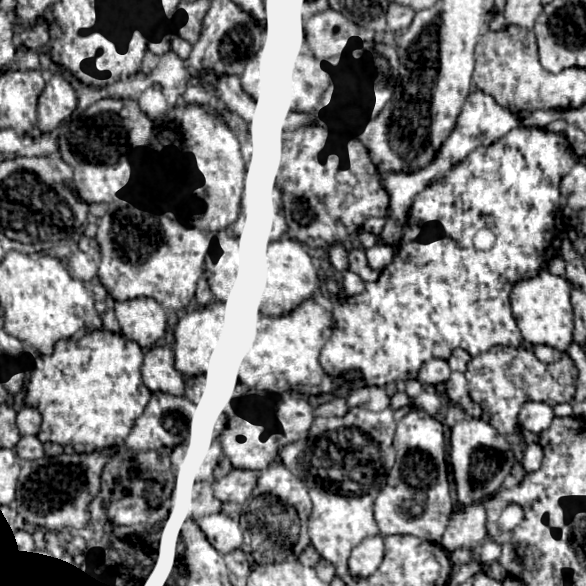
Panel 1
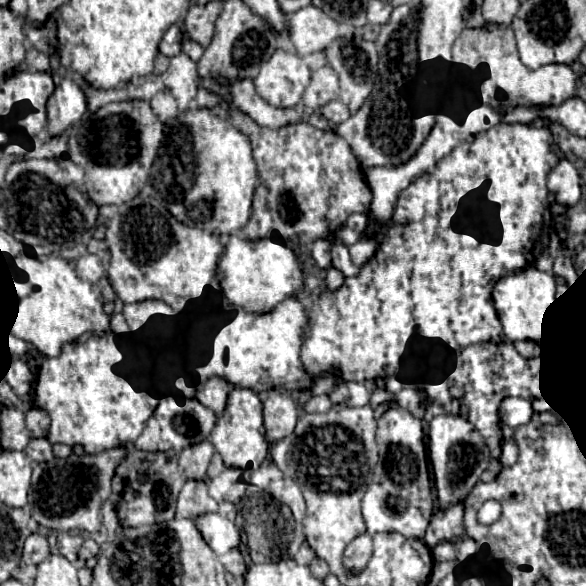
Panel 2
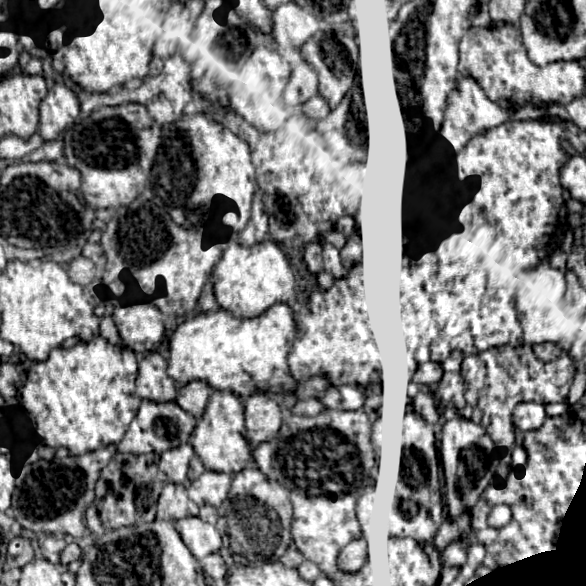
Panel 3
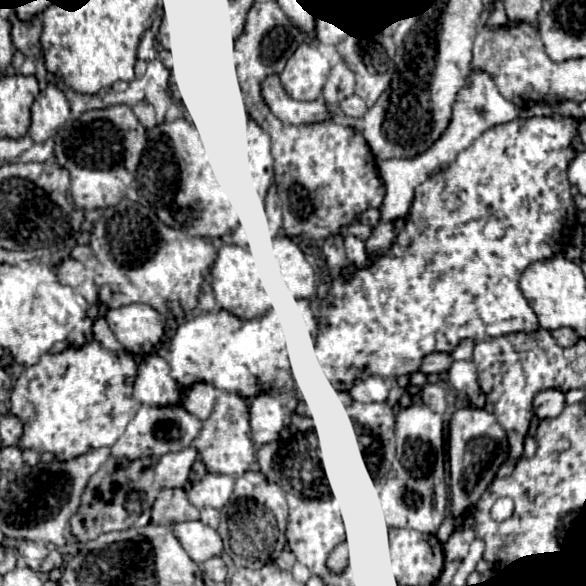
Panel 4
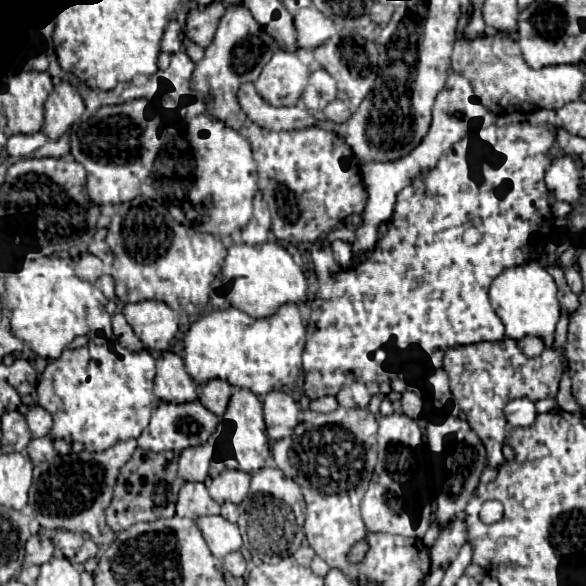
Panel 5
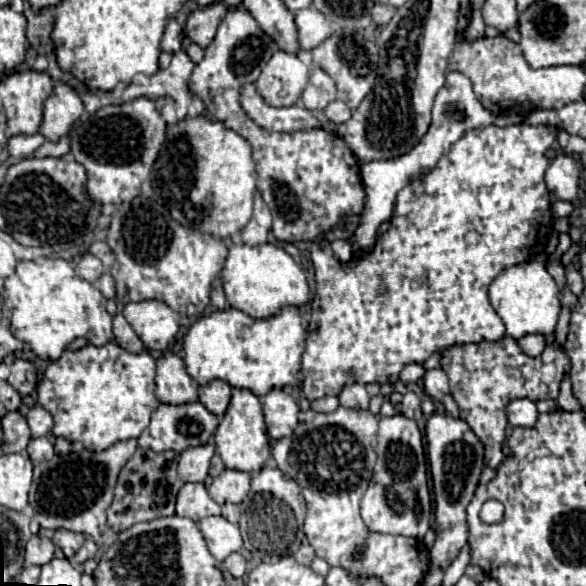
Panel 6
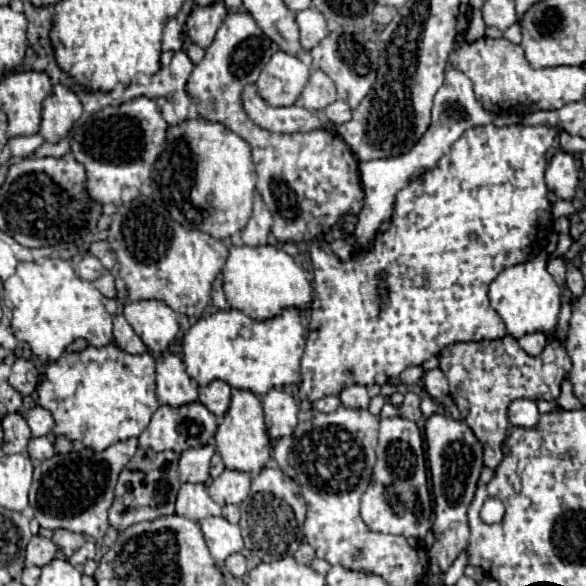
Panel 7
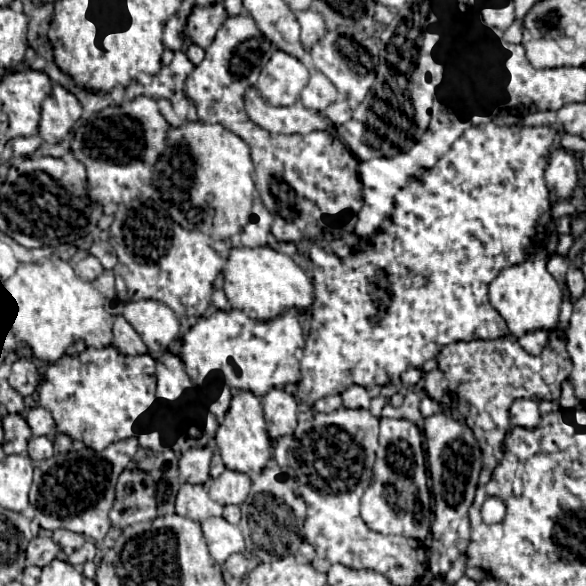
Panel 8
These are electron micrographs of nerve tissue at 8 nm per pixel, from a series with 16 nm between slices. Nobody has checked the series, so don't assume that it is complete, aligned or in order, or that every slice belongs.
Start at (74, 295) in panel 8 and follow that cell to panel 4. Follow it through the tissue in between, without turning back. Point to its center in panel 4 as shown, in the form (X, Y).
(30, 311)

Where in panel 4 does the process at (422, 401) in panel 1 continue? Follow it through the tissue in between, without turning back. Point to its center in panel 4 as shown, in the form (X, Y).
(433, 396)

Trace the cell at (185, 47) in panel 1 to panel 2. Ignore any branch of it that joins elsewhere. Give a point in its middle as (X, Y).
(193, 51)

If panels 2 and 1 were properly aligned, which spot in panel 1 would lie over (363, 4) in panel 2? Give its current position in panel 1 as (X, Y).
(384, 9)

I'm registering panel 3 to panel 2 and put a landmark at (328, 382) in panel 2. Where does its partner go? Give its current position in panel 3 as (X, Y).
(317, 385)

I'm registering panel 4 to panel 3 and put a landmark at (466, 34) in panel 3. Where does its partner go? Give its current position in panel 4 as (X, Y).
(480, 31)

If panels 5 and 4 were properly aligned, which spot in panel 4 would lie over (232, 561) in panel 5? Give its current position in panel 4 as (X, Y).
(213, 567)

